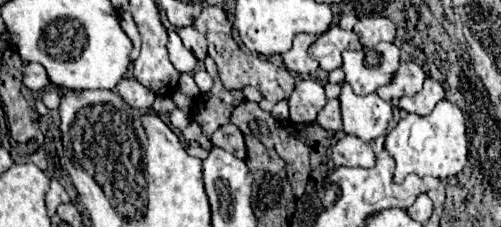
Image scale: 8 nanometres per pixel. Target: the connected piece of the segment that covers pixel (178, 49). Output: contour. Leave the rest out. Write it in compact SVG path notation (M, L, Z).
M167 24L167 34L169 34L169 60L173 62L173 66L179 70L179 72L193 72L195 64L197 64L197 58L193 56L191 50L187 50L181 42L181 38L177 36L175 28L171 24Z

